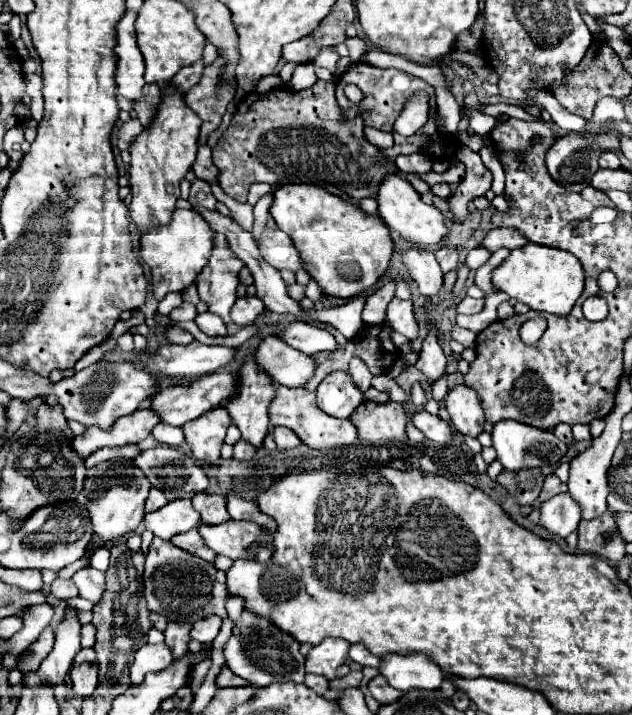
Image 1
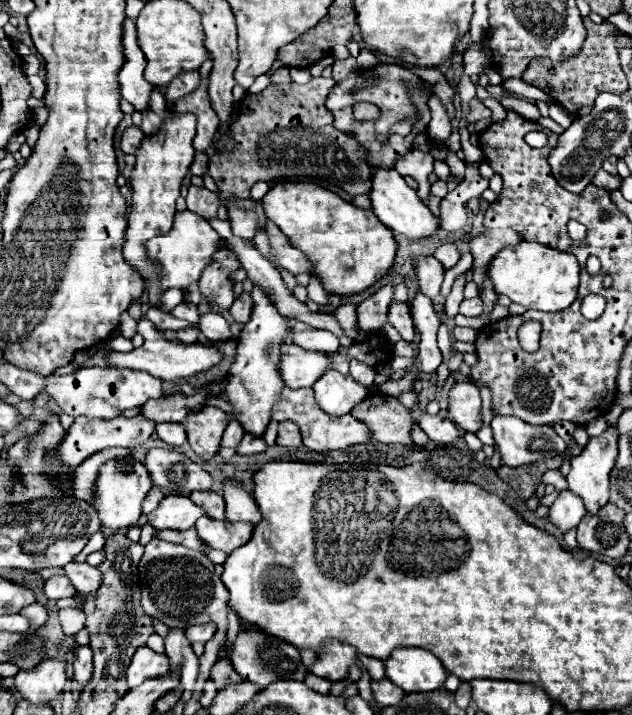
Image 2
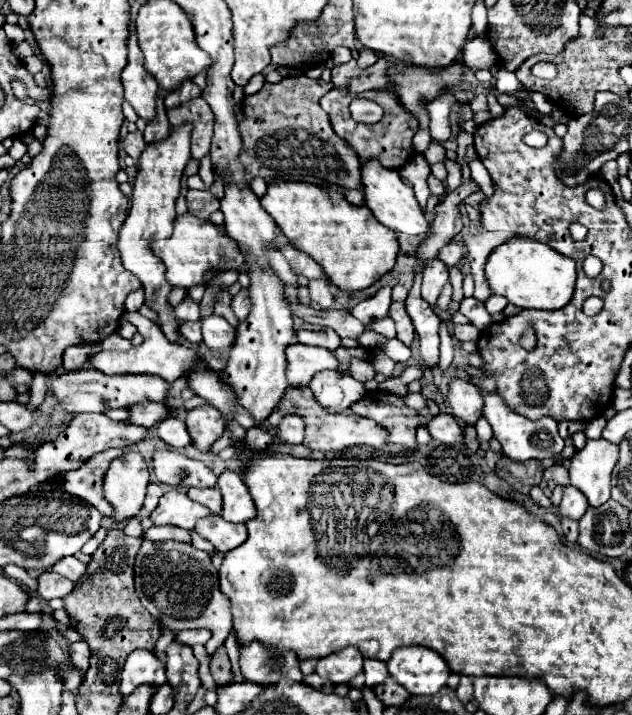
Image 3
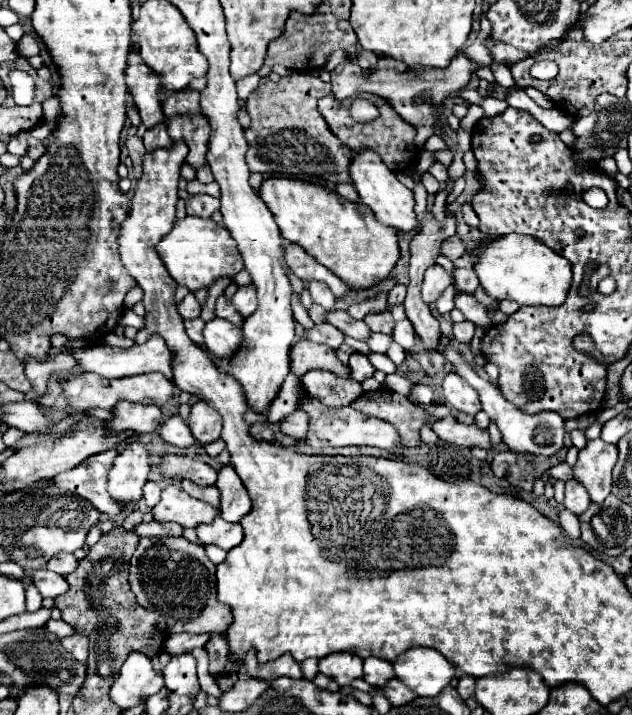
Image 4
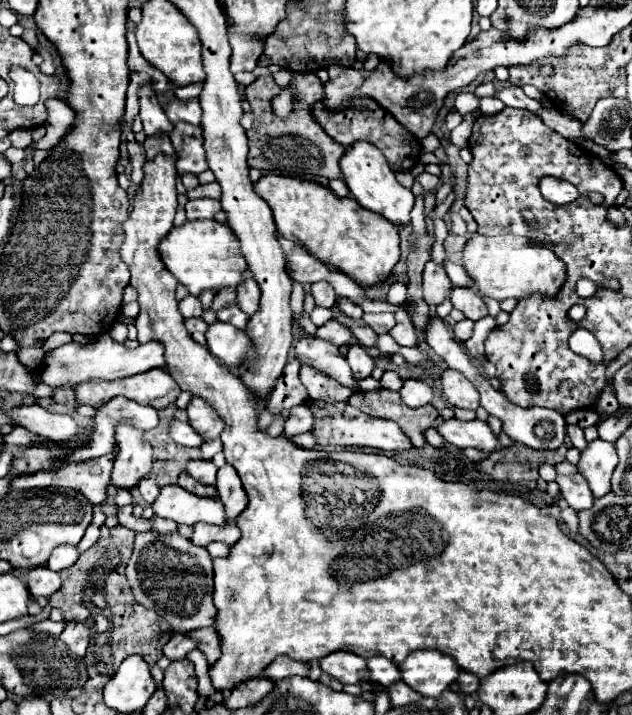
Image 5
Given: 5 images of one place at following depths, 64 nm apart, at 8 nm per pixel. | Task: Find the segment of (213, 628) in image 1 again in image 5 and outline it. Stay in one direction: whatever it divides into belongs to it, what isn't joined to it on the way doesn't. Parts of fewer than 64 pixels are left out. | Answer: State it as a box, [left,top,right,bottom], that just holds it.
[164,634,196,660]

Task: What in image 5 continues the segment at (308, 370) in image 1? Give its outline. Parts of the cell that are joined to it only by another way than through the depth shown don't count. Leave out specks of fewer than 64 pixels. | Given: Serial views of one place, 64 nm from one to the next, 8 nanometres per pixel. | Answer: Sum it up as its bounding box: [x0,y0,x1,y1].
[296,336,360,390]

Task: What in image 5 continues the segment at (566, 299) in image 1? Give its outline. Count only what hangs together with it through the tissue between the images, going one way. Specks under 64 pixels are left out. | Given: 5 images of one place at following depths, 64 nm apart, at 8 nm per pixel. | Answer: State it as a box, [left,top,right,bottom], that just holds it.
[462,234,566,300]

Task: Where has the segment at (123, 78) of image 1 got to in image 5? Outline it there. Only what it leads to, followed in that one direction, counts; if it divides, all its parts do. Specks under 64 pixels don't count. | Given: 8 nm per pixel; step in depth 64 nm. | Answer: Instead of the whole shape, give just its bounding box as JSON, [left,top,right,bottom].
[138,86,174,136]

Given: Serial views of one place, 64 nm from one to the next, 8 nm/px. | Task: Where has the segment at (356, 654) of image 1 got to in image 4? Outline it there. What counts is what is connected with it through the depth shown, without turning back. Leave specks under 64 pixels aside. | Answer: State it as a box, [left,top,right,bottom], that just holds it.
[364,656,394,686]

